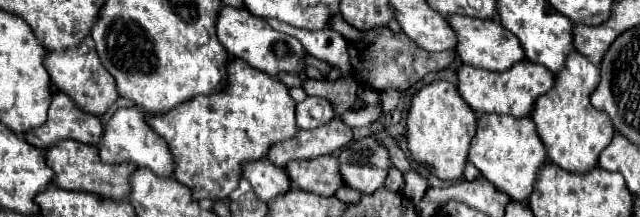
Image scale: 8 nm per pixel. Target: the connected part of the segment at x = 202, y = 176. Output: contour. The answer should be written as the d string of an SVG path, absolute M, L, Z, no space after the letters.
M232 60L228 66L228 88L214 96L196 96L190 102L180 104L178 108L160 114L146 116L148 124L158 132L170 146L170 152L176 160L174 178L190 186L196 200L224 200L228 198L242 180L242 168L248 162L264 160L270 148L278 142L286 142L298 134L296 124L296 102L288 94L288 88L278 78L270 78L252 66L246 66L242 60Z

